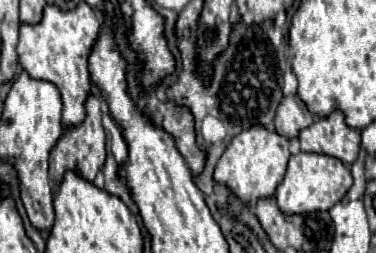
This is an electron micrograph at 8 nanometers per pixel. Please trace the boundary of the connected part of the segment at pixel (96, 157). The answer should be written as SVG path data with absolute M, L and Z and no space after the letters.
M89 94L85 102L85 120L79 126L65 128L57 144L49 154L49 176L53 182L59 182L65 170L77 170L85 180L93 180L95 174L103 168L105 162L105 130L101 126L101 108L99 96Z

